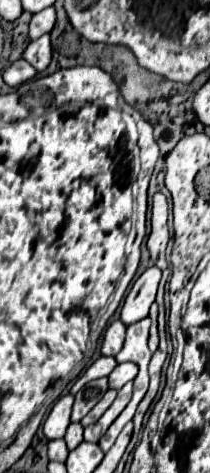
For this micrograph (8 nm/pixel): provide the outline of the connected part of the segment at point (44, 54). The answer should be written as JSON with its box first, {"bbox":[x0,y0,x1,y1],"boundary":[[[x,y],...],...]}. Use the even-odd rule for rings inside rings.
{"bbox":[23,34,51,72],"boundary":[[[49,34],[33,40],[27,44],[25,52],[23,52],[23,60],[27,60],[29,64],[33,64],[33,68],[37,72],[45,70],[51,62],[51,42],[49,42]]]}

